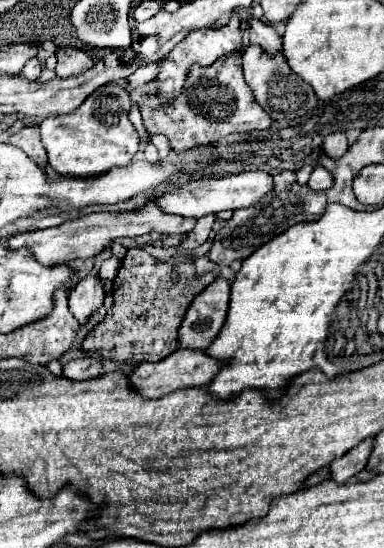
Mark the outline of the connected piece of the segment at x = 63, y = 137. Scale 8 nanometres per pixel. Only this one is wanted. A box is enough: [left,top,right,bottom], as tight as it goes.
[41,84,139,176]

